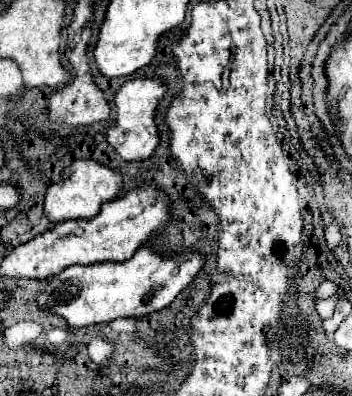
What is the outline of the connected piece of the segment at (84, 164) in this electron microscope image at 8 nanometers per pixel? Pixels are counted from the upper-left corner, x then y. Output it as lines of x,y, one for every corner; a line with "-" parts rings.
80,159
74,161
68,169
64,169
60,181
52,183
46,191
44,199
44,213
50,217
50,221
60,223
68,219
80,219
80,217
94,217
104,201
112,201
122,193
122,175
120,171
102,165
94,159

